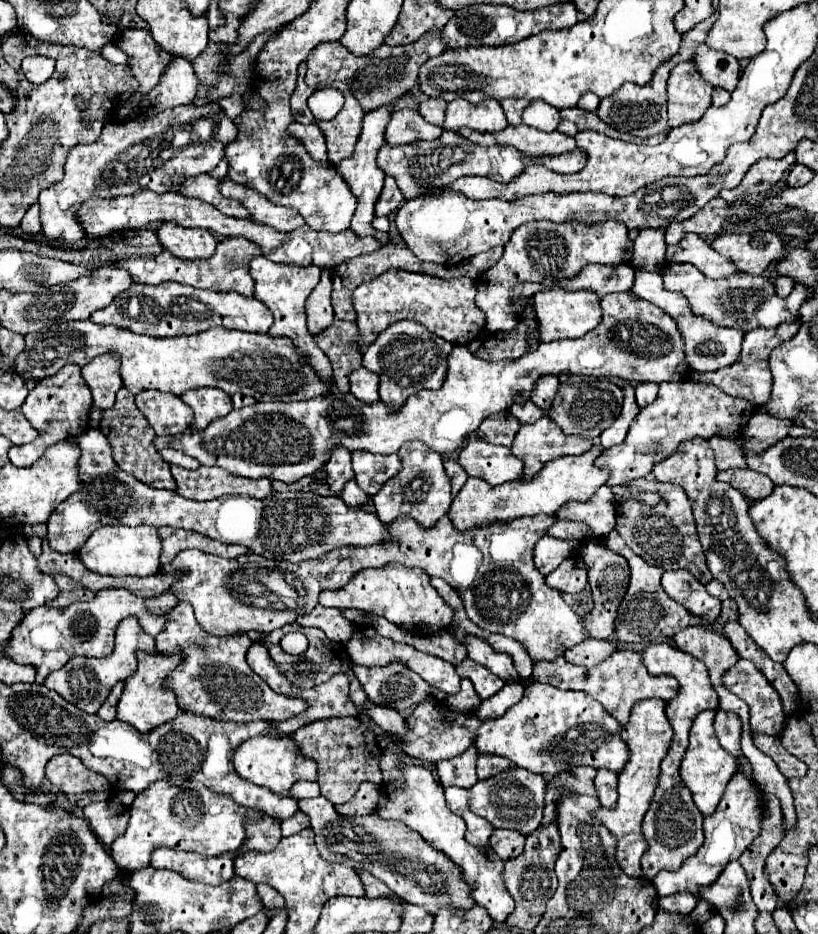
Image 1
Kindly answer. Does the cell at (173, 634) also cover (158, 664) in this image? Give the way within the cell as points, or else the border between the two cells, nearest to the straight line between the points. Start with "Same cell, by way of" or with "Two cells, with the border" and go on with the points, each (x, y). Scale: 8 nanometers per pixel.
Two cells, with the border (157, 652), (167, 656), (179, 656), (180, 658), (179, 665), (163, 682), (168, 689), (171, 689), (176, 694), (179, 710)

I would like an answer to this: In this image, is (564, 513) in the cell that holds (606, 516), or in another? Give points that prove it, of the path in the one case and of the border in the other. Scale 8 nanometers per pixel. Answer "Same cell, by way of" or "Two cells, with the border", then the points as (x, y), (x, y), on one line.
Same cell, by way of (595, 507)

